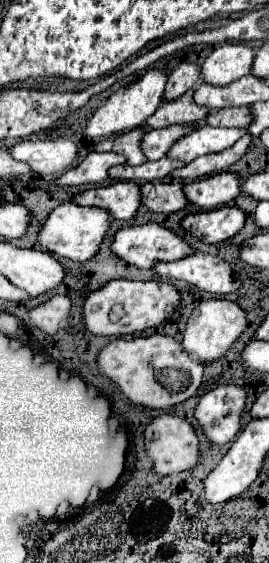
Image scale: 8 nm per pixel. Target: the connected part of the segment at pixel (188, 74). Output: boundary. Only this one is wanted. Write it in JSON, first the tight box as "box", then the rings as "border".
{"box":[164,63,200,101],"border":[[[180,63],[166,81],[166,89],[164,89],[164,101],[174,101],[180,95],[184,95],[188,89],[192,89],[194,85],[198,85],[200,81],[200,71],[196,63]]]}

